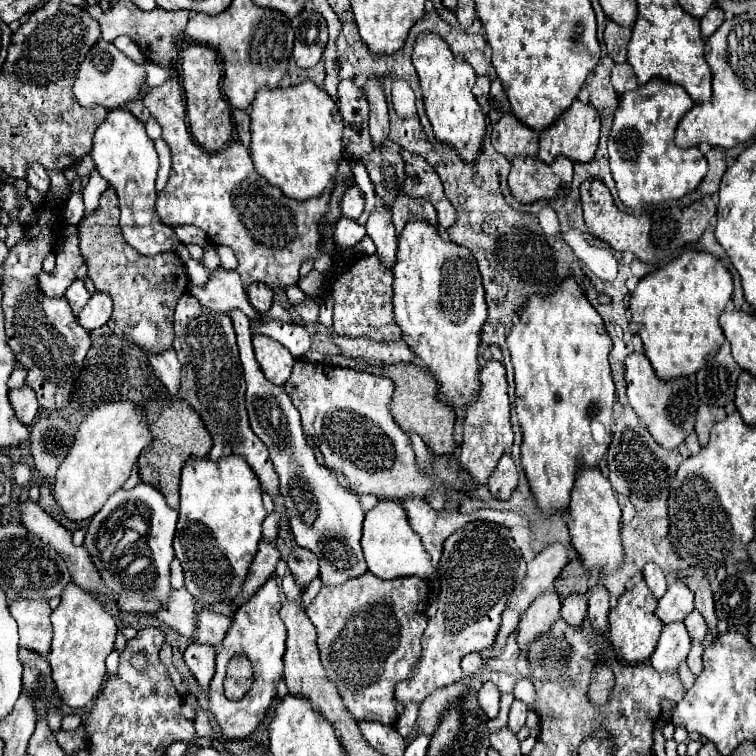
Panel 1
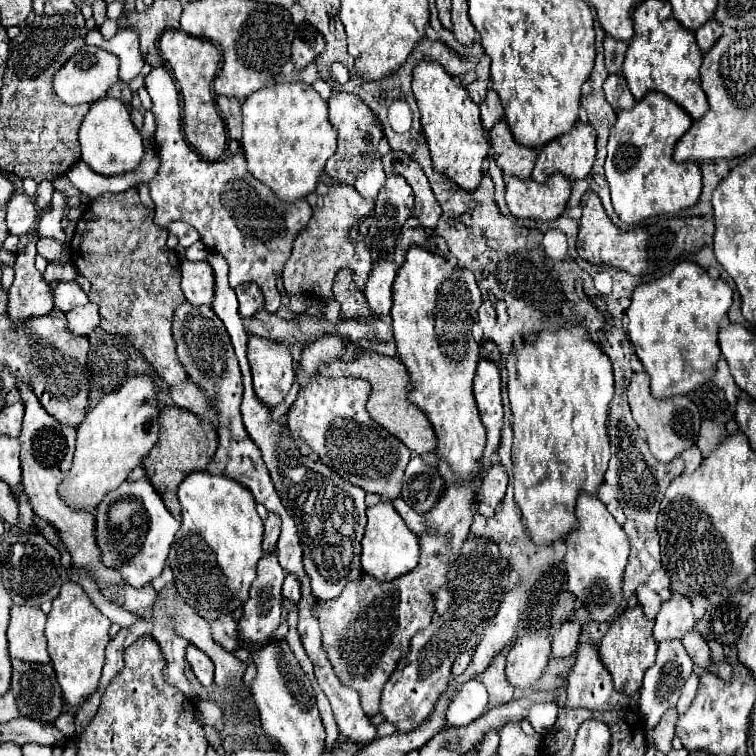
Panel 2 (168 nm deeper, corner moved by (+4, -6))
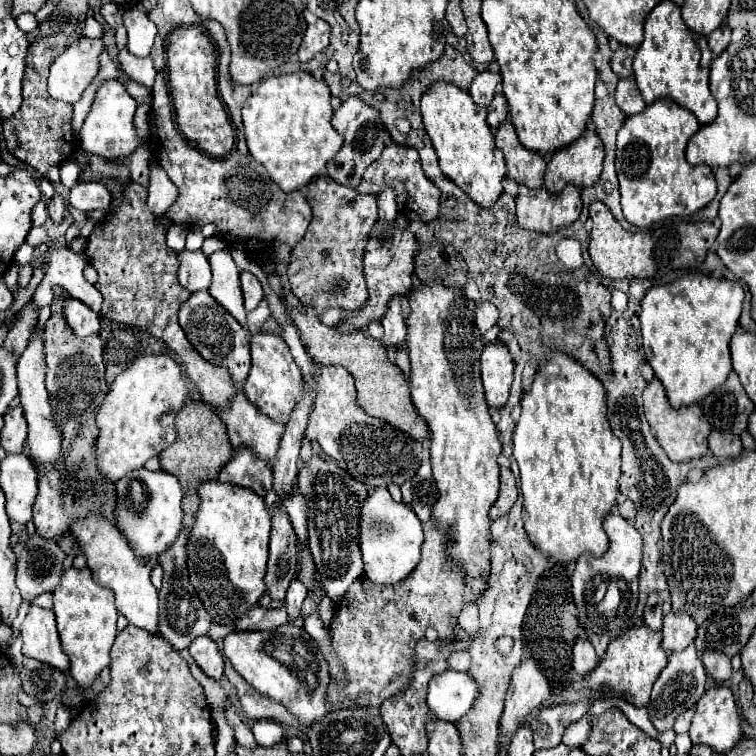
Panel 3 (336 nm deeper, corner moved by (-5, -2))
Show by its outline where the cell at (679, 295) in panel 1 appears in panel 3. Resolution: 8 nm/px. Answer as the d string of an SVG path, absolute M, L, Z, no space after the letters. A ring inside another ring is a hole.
M703 272L685 274L671 284L653 286L649 288L649 292L645 292L645 298L641 300L641 314L639 314L643 350L655 376L665 386L667 398L673 408L701 402L707 394L711 394L715 388L719 388L727 380L729 372L733 370L731 354L729 354L729 340L741 316L743 296L745 292L739 282L713 278Z

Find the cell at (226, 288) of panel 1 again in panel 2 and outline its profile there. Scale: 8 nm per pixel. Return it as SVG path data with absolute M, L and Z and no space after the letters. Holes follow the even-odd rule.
M182 260L182 292L186 300L194 306L202 306L212 302L212 268L206 262L192 262L192 260Z

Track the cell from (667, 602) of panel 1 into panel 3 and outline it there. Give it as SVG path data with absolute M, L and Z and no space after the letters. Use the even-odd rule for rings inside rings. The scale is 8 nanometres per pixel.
M671 610L663 618L661 646L665 652L685 650L695 640L695 634L697 634L697 624L693 622L693 618L689 614L685 614L683 610L679 610L679 612Z

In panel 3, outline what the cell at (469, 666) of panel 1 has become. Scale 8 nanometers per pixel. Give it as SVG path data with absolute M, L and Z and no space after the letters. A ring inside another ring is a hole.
M467 650L465 652L453 652L449 658L449 668L459 670L459 672L467 672L469 664L471 664L471 658L469 658Z

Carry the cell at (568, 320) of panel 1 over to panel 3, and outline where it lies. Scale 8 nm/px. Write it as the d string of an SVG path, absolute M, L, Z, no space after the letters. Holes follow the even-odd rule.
M565 352L553 354L535 374L529 392L521 398L521 416L513 434L513 456L521 472L523 492L523 520L529 540L561 562L577 560L579 554L589 552L593 556L607 550L607 534L603 530L603 518L609 514L619 494L621 476L621 442L613 436L607 422L607 394L595 374L591 374L579 360Z

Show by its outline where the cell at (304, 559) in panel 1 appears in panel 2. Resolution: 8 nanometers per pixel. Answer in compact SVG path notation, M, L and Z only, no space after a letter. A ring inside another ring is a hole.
M286 574L284 586L282 586L282 596L286 602L296 604L300 600L300 582L296 582L296 578L292 578L292 574Z

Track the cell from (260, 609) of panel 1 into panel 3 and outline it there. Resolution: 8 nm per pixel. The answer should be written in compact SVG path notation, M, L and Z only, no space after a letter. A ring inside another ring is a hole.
M273 510L273 528L269 542L269 562L265 574L267 594L275 602L285 600L285 590L297 574L297 536L285 510Z

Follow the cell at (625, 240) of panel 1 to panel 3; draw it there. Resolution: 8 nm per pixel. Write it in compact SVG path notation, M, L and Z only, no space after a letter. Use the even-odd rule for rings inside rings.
M595 200L589 206L589 218L593 220L593 228L591 228L591 260L595 262L595 268L611 278L611 280L619 280L619 278L627 278L627 276L635 276L635 278L653 278L655 276L655 266L653 266L653 238L649 238L649 232L639 230L639 232L627 232L619 226L619 222L613 218L611 210Z

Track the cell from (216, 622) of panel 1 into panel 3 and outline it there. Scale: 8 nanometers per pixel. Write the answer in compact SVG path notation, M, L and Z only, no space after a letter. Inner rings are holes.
M255 606L235 622L235 630L275 630L281 624L287 624L287 614L283 606L275 610L263 610Z

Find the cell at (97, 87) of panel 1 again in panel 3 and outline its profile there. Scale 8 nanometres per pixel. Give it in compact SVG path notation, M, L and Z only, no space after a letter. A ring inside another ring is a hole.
M79 38L53 64L49 72L49 94L69 104L79 102L85 88L97 76L99 56L105 50L101 40Z

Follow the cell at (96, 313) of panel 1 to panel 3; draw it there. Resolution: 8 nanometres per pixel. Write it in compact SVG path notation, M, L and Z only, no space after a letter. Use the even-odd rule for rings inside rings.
M65 300L63 314L77 336L85 338L91 334L99 334L99 314L95 310L89 310L89 306L85 306L83 302Z

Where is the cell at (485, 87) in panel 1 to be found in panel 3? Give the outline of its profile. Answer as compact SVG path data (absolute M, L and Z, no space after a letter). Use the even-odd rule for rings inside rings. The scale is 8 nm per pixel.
M485 70L485 72L479 72L475 76L475 80L471 82L469 86L469 94L473 98L475 104L479 106L489 106L495 92L497 92L497 84L501 82L501 74L499 72L491 72L491 70Z

